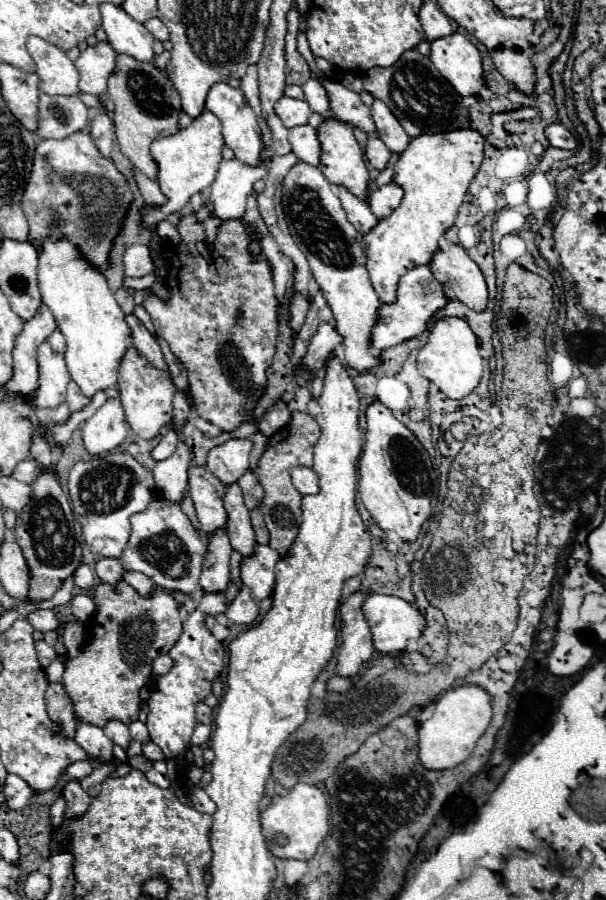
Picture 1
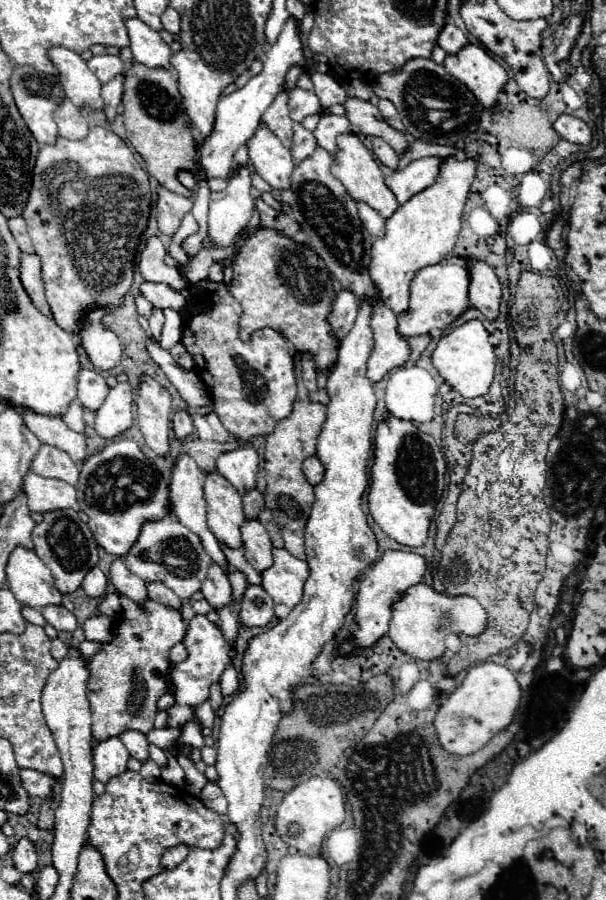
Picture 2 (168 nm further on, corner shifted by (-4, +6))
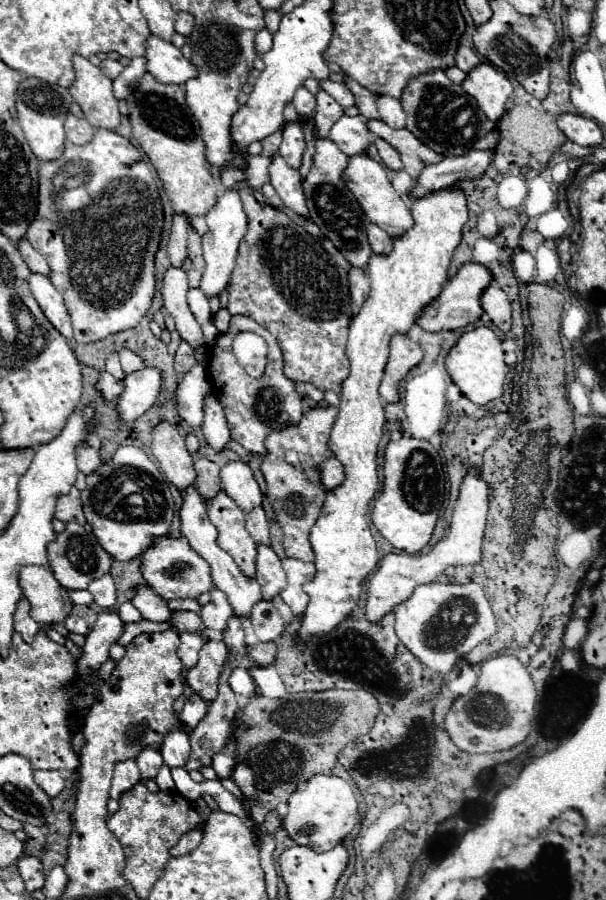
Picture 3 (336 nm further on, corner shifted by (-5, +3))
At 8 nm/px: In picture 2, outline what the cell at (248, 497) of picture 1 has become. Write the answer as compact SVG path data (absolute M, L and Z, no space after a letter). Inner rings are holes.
M257 488L249 490L249 492L243 496L243 508L245 508L247 518L257 518L257 514L259 514L259 510L261 510L263 506L265 506L263 494L261 494Z

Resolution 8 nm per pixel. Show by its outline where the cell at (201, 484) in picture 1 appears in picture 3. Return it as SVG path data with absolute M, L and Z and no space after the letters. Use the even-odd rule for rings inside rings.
M220 491L208 503L208 517L218 529L216 543L234 559L246 577L254 577L256 543L244 527L246 513L224 491Z

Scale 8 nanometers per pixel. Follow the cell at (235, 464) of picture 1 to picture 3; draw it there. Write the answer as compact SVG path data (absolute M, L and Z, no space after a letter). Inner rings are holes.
M232 461L224 465L220 477L226 495L234 499L244 513L250 513L254 507L262 505L264 495L254 481L252 469L244 461Z

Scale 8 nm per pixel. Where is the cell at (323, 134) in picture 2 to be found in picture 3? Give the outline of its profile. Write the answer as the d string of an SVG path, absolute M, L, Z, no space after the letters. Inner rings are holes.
M362 115L340 117L330 129L330 139L350 157L364 153L372 143L372 135Z

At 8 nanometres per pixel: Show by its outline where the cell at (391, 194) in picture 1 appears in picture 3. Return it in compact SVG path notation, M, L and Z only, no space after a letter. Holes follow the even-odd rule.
M472 149L462 157L446 157L444 161L436 165L428 165L420 173L420 177L414 181L410 189L410 197L418 199L432 191L452 187L458 181L480 179L486 173L488 165L492 163L492 157L494 157L492 149L486 149L486 151Z

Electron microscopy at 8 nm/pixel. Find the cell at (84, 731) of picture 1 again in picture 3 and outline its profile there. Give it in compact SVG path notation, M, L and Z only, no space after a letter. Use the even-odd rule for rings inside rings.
M124 761L116 765L114 771L114 779L112 779L112 789L110 789L110 797L112 799L120 799L122 793L130 791L136 783L140 783L140 769L136 767L134 761Z

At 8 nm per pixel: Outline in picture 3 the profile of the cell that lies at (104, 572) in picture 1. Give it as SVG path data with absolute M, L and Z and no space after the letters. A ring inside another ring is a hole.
M138 587L132 603L142 613L142 617L148 621L164 623L170 619L170 611L166 607L166 601L148 587Z

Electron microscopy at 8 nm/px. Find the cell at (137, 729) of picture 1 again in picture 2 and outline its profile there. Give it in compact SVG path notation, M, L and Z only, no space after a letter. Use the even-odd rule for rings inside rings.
M161 728L161 730L149 730L147 734L147 740L155 746L159 746L161 750L173 750L173 754L177 754L177 750L173 748L173 742L179 738L179 730L175 728Z

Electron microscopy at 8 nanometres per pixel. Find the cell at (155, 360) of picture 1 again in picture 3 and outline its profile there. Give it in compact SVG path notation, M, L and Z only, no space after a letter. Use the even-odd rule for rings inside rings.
M208 395L208 399L206 399L202 431L204 431L206 443L214 451L224 451L226 449L226 445L230 441L230 429L228 429L226 417L224 417L224 409L222 409L220 401L216 399L216 395Z

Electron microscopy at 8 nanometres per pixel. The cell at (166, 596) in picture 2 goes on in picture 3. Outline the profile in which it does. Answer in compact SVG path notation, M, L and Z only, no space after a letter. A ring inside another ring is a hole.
M190 611L172 613L172 623L176 625L178 631L190 631L190 633L200 633L200 635L206 633L206 627L198 613L190 613Z

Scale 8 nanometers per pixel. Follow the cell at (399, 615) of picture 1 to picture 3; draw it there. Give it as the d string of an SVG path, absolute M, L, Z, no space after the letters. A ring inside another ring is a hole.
M428 583L420 585L414 589L412 597L408 597L404 603L396 607L396 635L398 639L432 671L438 673L450 673L454 663L470 653L478 643L484 639L492 637L496 633L496 617L490 609L490 603L484 595L484 589L478 583ZM456 609L472 609L474 611L474 623L468 625L468 633L460 635L460 629L456 631L458 635L452 637L450 633L450 615ZM438 617L438 621L436 621Z

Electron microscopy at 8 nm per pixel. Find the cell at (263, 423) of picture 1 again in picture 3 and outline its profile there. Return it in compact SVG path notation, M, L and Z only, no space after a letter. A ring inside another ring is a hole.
M236 315L230 321L230 331L218 337L218 343L214 347L208 349L208 363L212 367L212 385L216 391L218 401L224 407L226 419L228 419L228 427L232 431L232 439L238 441L246 451L250 451L252 455L266 455L266 447L264 447L264 439L270 433L282 431L284 427L290 425L298 425L302 419L302 399L296 393L296 387L290 379L284 377L282 373L282 353L280 347L276 343L276 339L262 327L258 325L254 319L248 319L244 315ZM242 331L252 331L256 335L260 335L266 343L268 343L268 367L266 373L262 377L250 377L240 363L236 361L234 353L232 353L232 339L242 333Z

